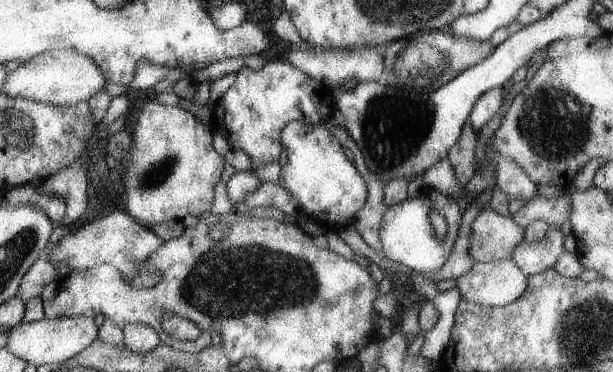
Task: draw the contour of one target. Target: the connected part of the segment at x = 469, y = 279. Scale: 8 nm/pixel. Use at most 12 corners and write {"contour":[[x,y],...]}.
{"contour":[[512,258],[456,279],[461,300],[503,307],[526,290]]}

